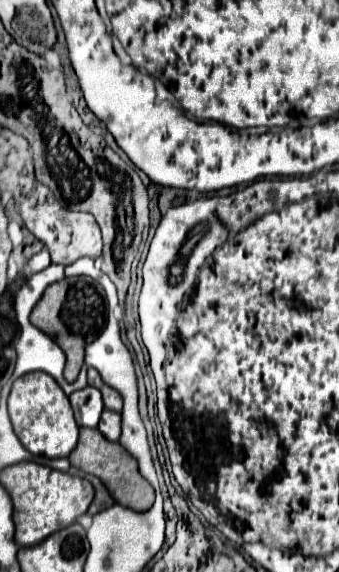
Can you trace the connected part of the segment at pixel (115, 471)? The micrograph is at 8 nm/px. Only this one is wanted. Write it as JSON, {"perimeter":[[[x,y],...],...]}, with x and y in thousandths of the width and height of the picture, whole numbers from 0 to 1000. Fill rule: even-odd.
{"perimeter":[[[236,747],[236,767],[230,778],[218,781],[218,788],[201,795],[201,806],[212,816],[283,830],[319,855],[319,862],[336,869],[342,879],[395,890],[395,893],[437,893],[454,879],[454,855],[448,848],[407,827],[407,813],[395,806],[395,799],[383,799],[354,774],[330,774],[319,767],[307,767],[307,760],[295,760],[289,750],[260,750],[260,747]]]}

